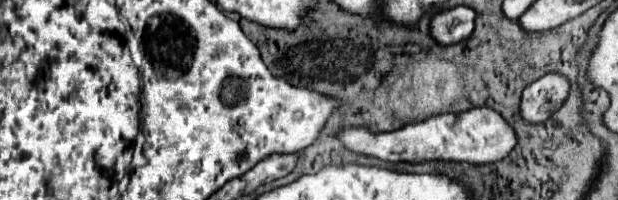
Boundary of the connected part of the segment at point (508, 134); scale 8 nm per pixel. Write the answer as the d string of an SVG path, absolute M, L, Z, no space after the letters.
M479 106L459 114L433 116L419 124L407 124L395 132L373 134L367 128L347 128L337 136L349 150L375 156L385 162L467 162L467 164L493 164L507 158L517 146L513 126L493 108Z

